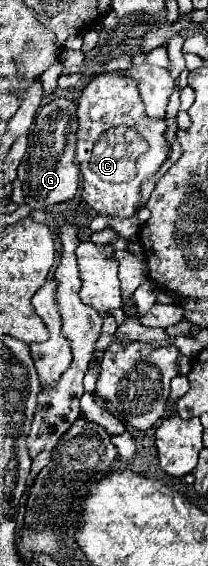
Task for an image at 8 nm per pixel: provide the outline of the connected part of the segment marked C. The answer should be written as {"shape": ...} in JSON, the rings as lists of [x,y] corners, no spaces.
{"shape":[[[98,74],[84,86],[78,102],[76,160],[84,176],[82,198],[90,208],[110,218],[130,218],[138,212],[142,182],[160,170],[168,154],[164,130],[164,120],[146,116],[132,80],[118,74]]]}

